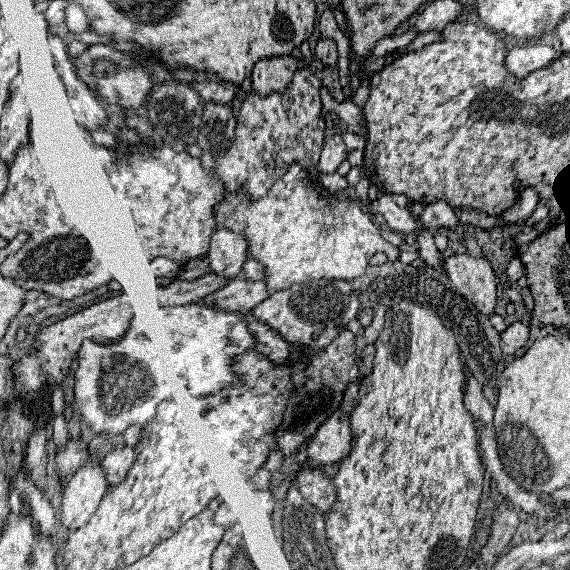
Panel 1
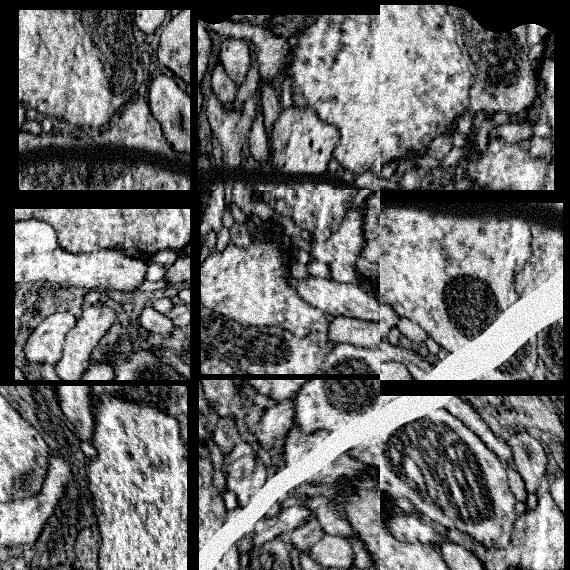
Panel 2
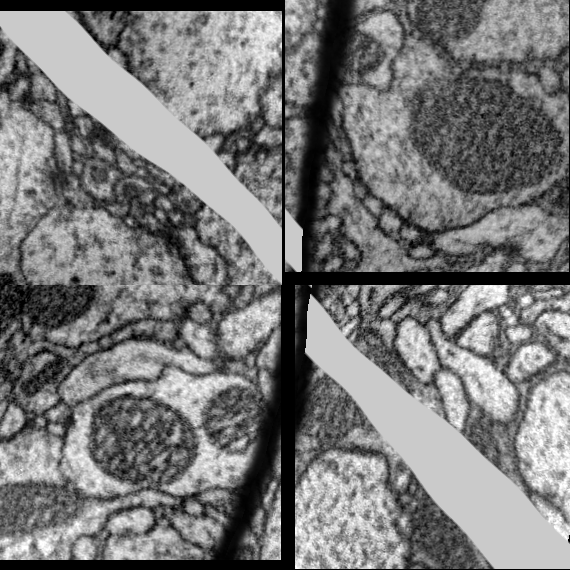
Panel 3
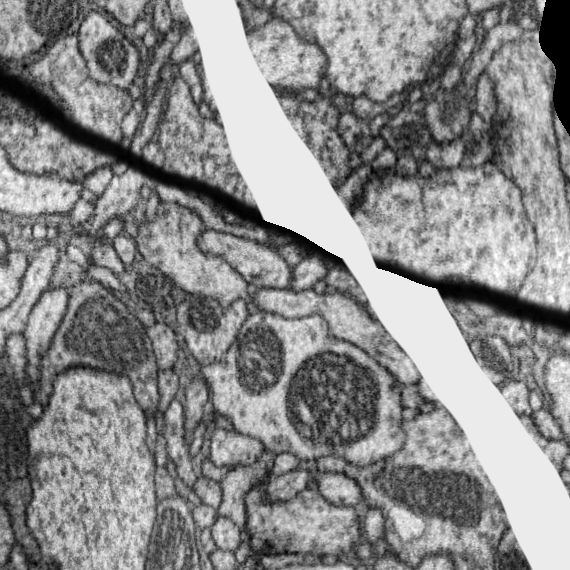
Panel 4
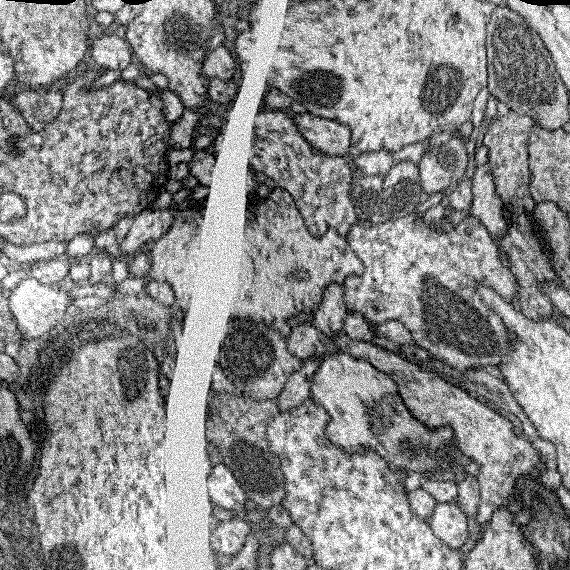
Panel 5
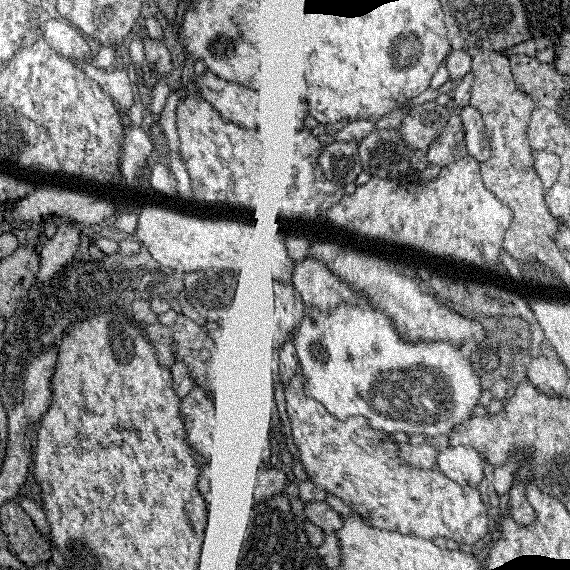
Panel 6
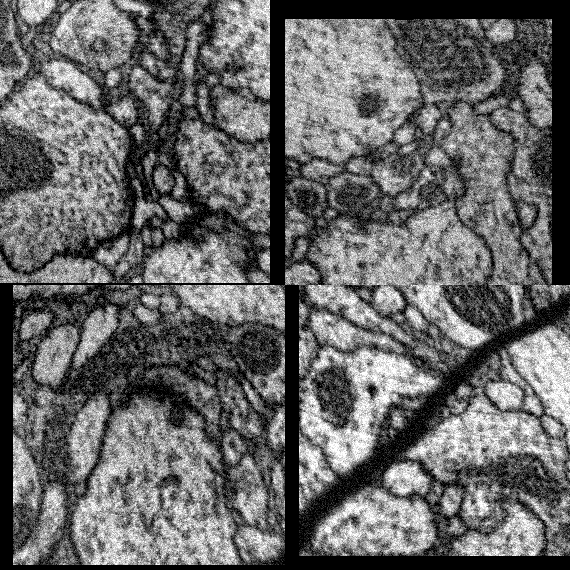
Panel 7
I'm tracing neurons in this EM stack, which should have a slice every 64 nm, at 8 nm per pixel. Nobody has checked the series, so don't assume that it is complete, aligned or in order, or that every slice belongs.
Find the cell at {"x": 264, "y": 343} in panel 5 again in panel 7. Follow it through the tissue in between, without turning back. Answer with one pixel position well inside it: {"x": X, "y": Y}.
{"x": 274, "y": 365}

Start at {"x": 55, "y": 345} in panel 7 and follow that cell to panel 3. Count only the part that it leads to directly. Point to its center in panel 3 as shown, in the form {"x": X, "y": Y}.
{"x": 479, "y": 335}

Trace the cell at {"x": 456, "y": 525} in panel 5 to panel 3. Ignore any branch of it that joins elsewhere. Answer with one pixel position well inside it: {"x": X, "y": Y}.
{"x": 139, "y": 521}

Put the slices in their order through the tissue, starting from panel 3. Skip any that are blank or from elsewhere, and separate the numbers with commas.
3, 4, 2, 7, 6, 1, 5

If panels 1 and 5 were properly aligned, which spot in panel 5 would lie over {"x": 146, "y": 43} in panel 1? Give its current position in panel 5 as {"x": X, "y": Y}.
{"x": 433, "y": 134}

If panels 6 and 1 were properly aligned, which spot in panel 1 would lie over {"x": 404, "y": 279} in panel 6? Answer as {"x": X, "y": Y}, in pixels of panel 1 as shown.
{"x": 119, "y": 298}

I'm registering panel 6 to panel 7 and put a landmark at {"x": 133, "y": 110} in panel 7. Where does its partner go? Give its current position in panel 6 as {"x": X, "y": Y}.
{"x": 127, "y": 87}

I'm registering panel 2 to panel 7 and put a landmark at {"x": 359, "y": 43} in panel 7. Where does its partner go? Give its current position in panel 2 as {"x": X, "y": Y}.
{"x": 428, "y": 30}

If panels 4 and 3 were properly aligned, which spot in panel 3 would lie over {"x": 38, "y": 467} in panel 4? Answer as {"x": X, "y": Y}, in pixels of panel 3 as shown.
{"x": 405, "y": 552}

